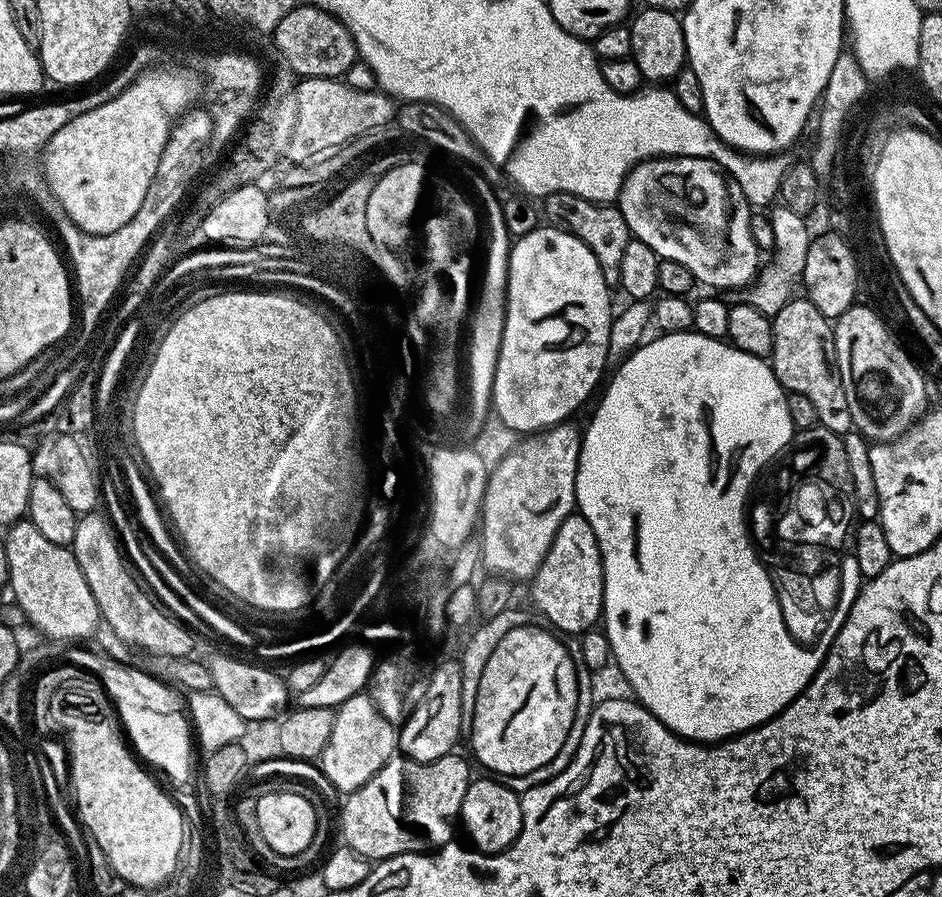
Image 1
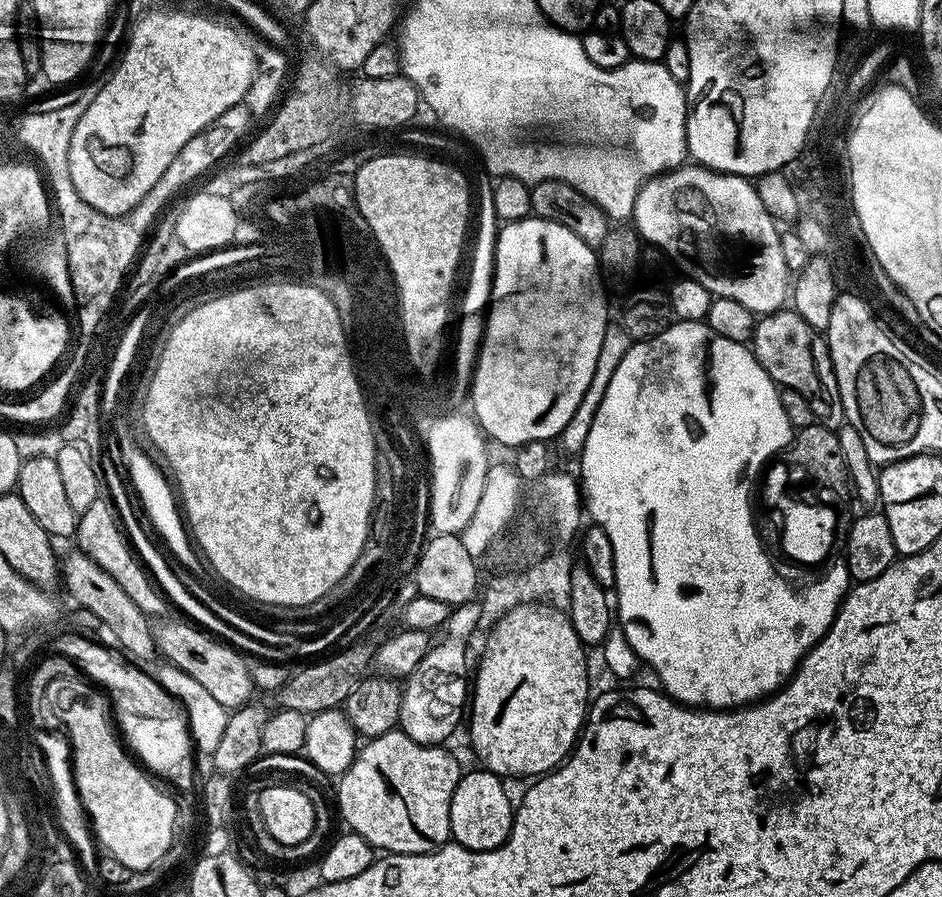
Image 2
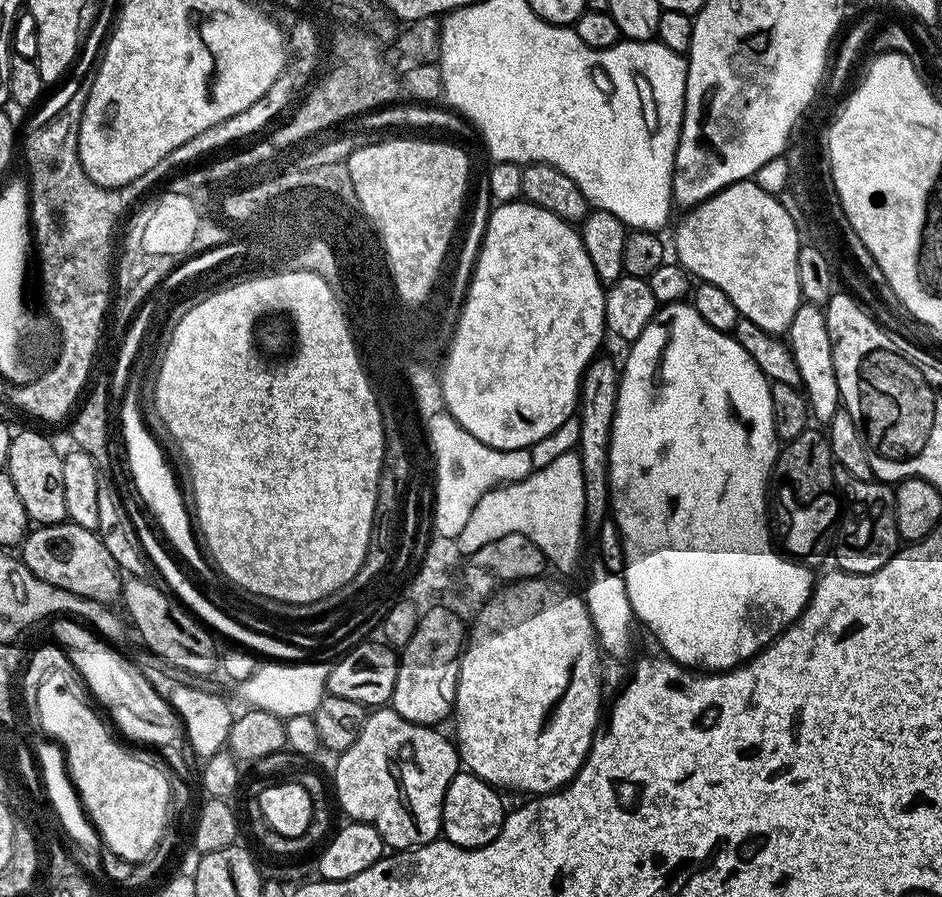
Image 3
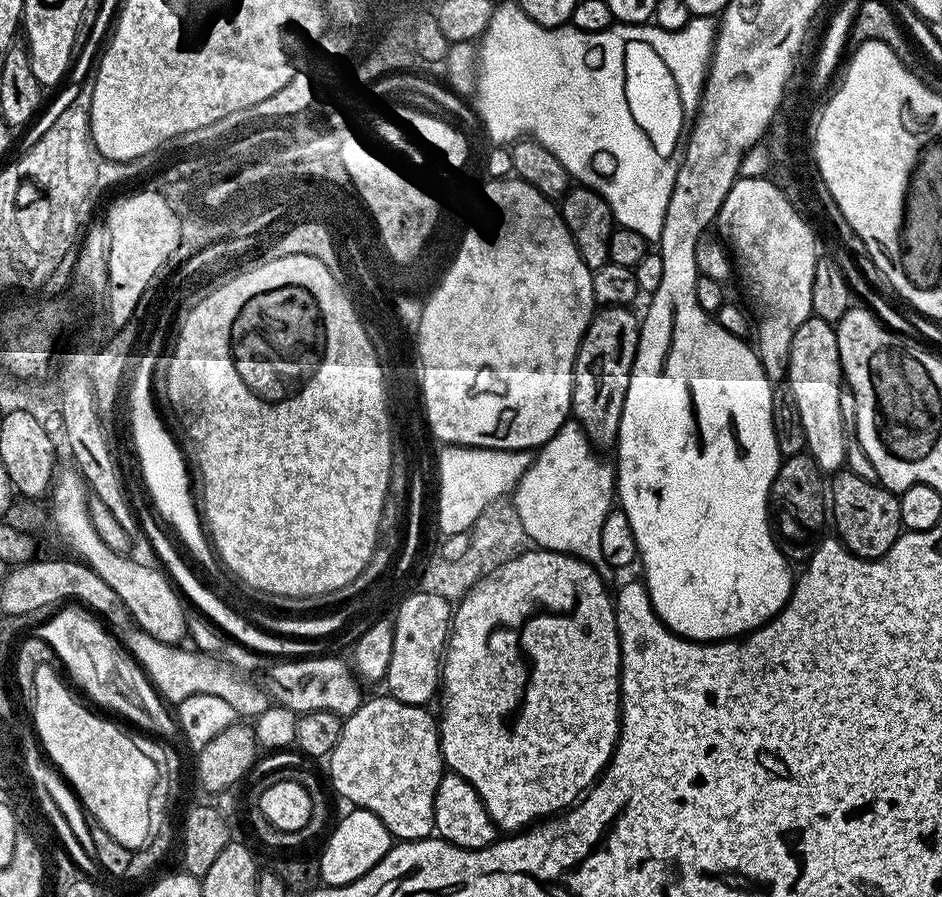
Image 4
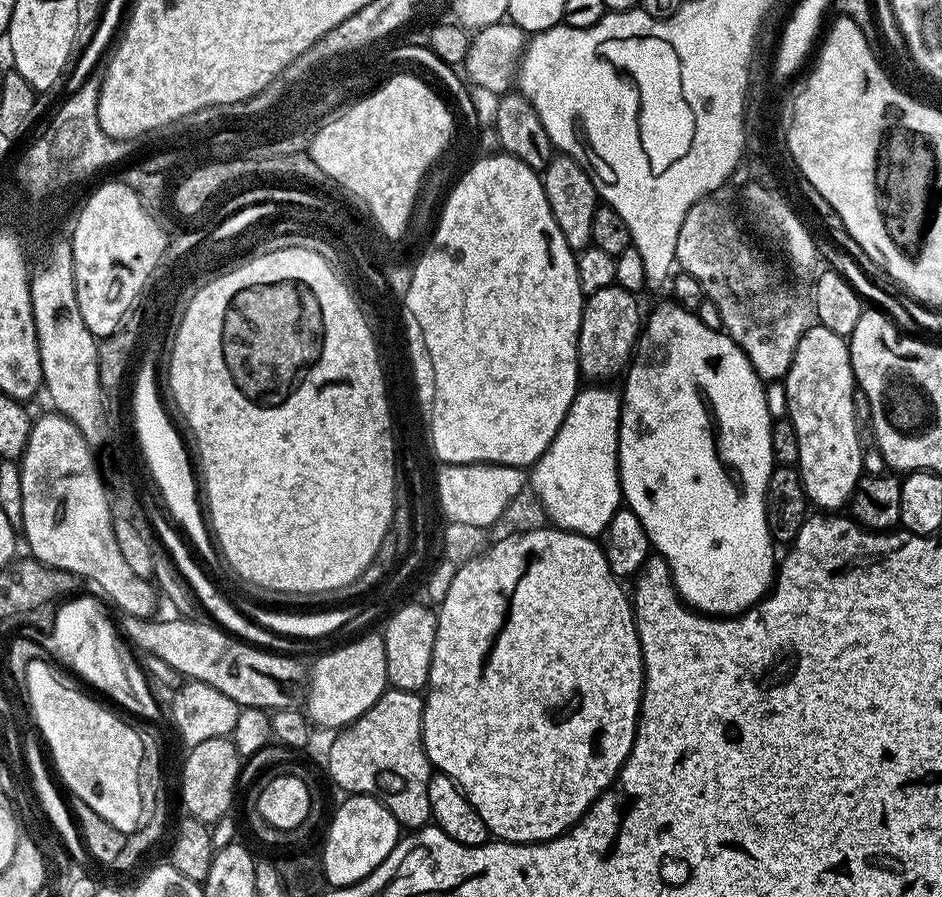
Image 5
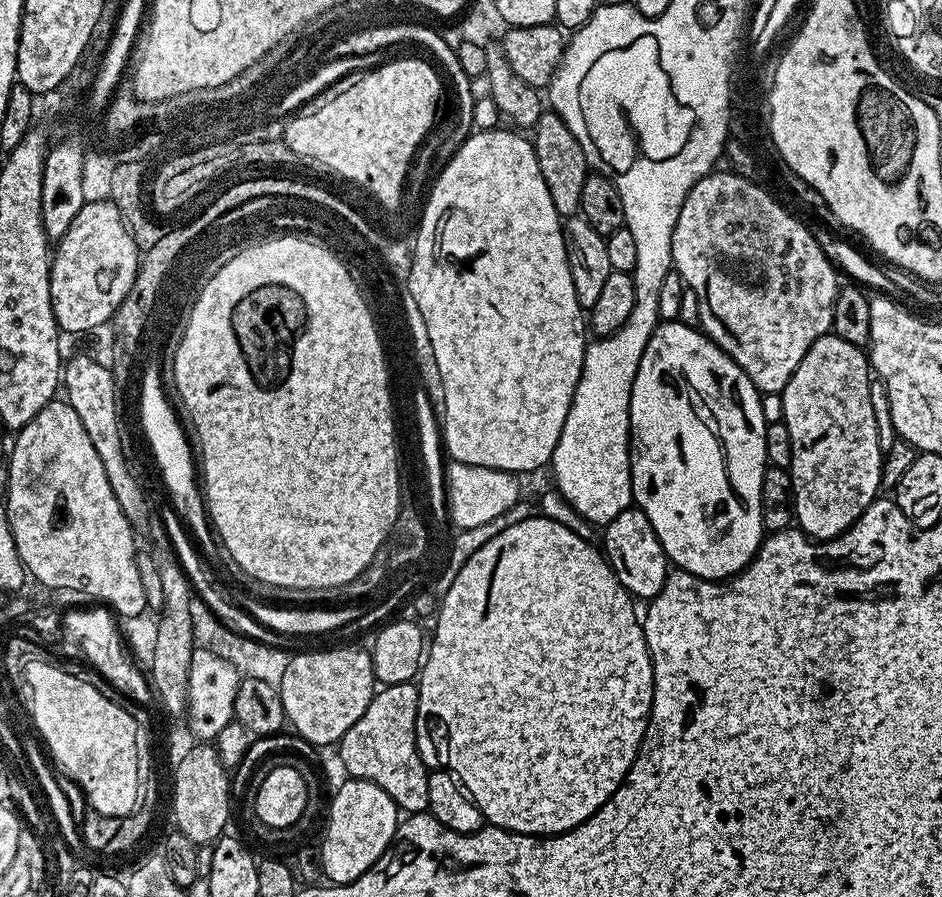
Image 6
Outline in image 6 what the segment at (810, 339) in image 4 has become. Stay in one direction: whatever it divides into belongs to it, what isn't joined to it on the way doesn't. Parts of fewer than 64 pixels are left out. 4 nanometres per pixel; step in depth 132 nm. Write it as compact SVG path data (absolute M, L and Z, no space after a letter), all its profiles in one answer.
M829 334L818 338L818 342L814 342L814 346L810 346L810 350L806 350L802 362L798 362L798 370L794 370L790 382L786 382L786 386L784 387L782 393L784 401L783 421L784 425L790 430L790 442L792 443L792 467L790 471L792 473L792 485L794 486L794 498L796 499L794 520L798 525L799 531L817 542L833 540L835 536L841 536L867 510L872 501L877 499L879 492L876 491L881 491L880 472L884 468L884 453L880 451L880 447L878 446L878 425L874 422L874 406L870 406L871 385L870 361L865 349L855 348L850 342L838 338L835 334Z

